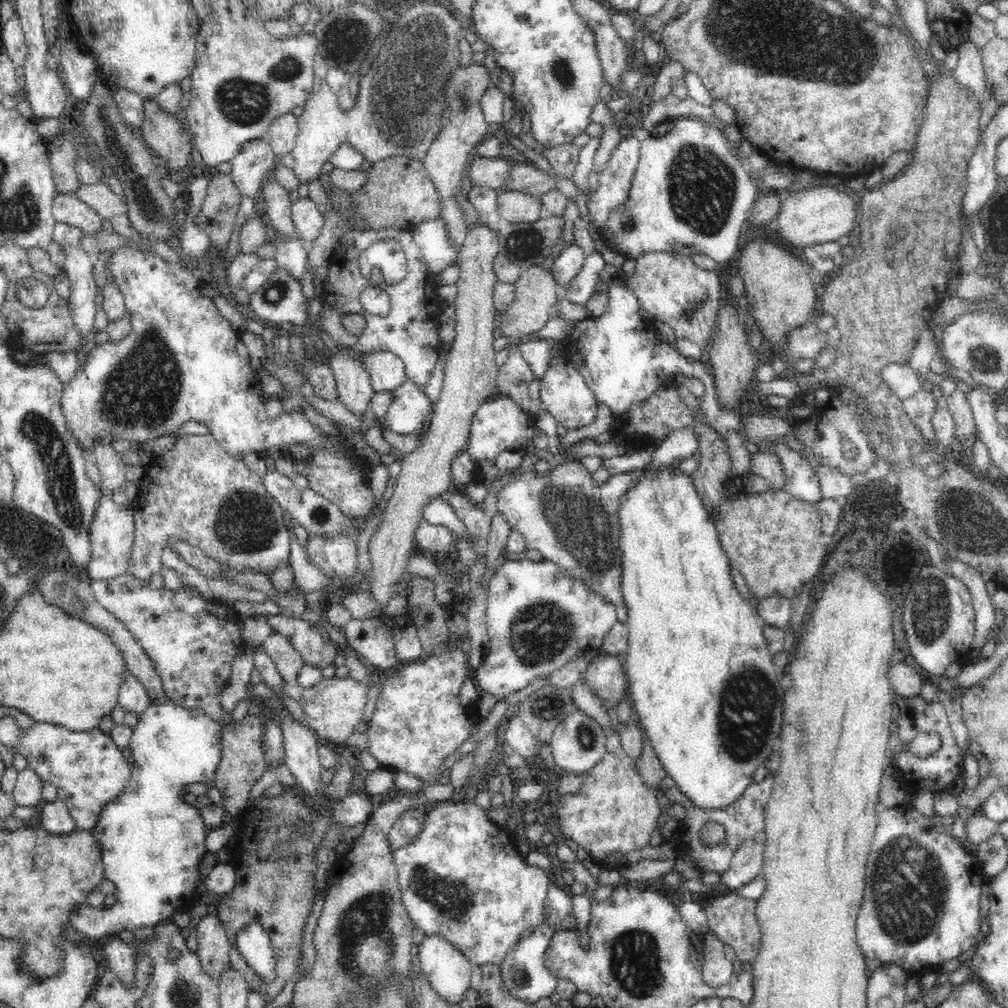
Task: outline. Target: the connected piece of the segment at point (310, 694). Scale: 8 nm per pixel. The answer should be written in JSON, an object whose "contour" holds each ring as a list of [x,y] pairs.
{"contour":[[[334,676],[319,680],[312,688],[284,683],[281,690],[284,695],[299,702],[305,713],[305,721],[312,730],[316,730],[316,735],[320,736],[320,739],[326,738],[330,742],[343,744],[356,726],[363,721],[362,716],[368,700],[367,681],[356,681],[349,676],[345,678]]]}

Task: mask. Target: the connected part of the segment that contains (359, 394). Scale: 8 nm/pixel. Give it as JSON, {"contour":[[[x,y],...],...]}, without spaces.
{"contour":[[[352,346],[341,347],[345,349],[345,353],[341,351],[329,360],[337,381],[337,400],[350,412],[364,414],[375,393],[370,384],[370,373],[356,358],[356,353],[362,353],[361,351],[353,350]]]}

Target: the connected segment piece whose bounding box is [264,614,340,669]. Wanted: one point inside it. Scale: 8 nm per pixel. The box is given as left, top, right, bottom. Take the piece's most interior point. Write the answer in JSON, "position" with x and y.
{"position":[316,649]}

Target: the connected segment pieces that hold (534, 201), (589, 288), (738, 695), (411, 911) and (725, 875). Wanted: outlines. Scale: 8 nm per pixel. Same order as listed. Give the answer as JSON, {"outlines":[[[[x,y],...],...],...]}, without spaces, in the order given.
{"outlines":[[[[499,191],[497,211],[508,223],[532,223],[541,216],[541,200],[522,191]]],[[[594,251],[585,258],[581,271],[574,276],[563,290],[563,296],[572,304],[584,306],[596,293],[600,284],[600,272],[605,262],[599,252]]],[[[644,469],[638,486],[634,486],[618,509],[618,522],[621,526],[621,559],[622,559],[622,596],[627,606],[628,619],[628,648],[625,652],[624,672],[628,678],[629,698],[638,715],[639,726],[644,728],[646,736],[652,740],[658,760],[666,769],[668,777],[672,778],[678,789],[685,794],[694,805],[701,808],[722,808],[736,802],[752,783],[754,771],[765,763],[772,752],[779,749],[781,726],[783,723],[783,702],[785,691],[780,687],[780,675],[775,671],[773,655],[767,647],[767,640],[763,635],[767,625],[760,618],[756,609],[744,599],[732,581],[731,563],[726,556],[718,538],[718,531],[714,526],[711,512],[707,510],[702,498],[697,494],[695,481],[692,476],[679,470],[650,471]]],[[[440,801],[436,806],[427,812],[424,819],[422,832],[414,839],[414,842],[407,844],[399,849],[393,849],[393,863],[396,865],[399,887],[401,890],[402,904],[409,918],[416,928],[428,935],[441,935],[446,941],[466,955],[468,961],[474,967],[482,967],[484,964],[499,965],[504,956],[514,949],[521,940],[522,934],[529,929],[536,929],[541,926],[543,920],[547,918],[545,912],[545,901],[548,892],[549,878],[544,869],[533,867],[526,863],[525,857],[520,854],[520,850],[514,844],[514,837],[507,831],[494,824],[488,817],[487,810],[477,804],[470,804],[464,801]]],[[[764,833],[757,838],[746,838],[734,850],[734,858],[726,872],[721,873],[721,884],[733,892],[754,880],[762,870],[765,863]]]]}

